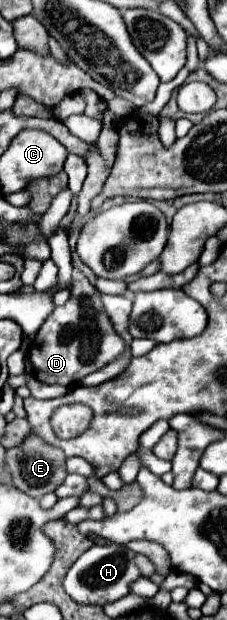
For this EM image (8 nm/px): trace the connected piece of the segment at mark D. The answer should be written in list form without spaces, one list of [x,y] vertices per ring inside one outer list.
[[[74,268],[72,272],[72,296],[70,300],[54,308],[50,318],[40,326],[38,334],[28,346],[28,356],[34,366],[34,376],[44,384],[72,386],[84,376],[96,372],[98,368],[110,364],[122,352],[124,342],[114,332],[96,288],[88,278]]]

